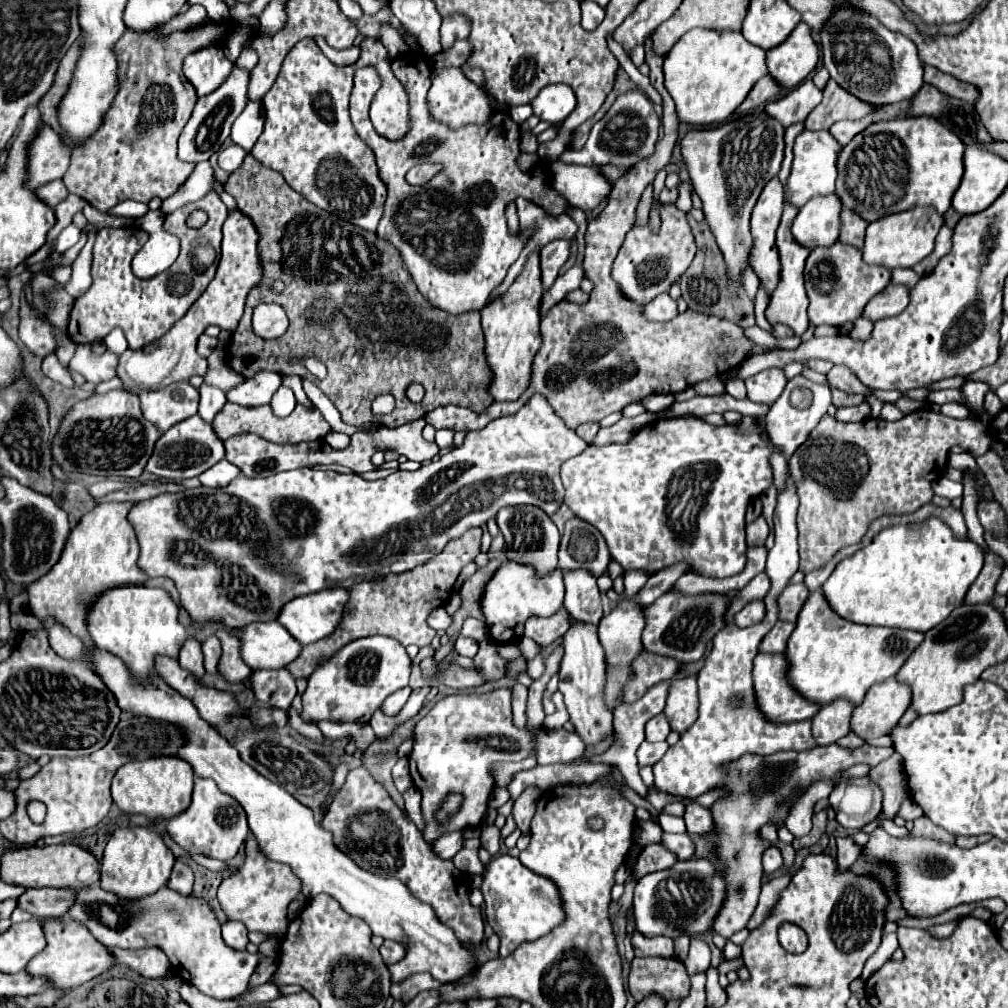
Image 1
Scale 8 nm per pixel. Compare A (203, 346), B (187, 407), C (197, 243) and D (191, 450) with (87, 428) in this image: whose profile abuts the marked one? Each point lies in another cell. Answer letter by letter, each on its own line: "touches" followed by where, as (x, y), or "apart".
A: apart
B: touches (144, 415)
C: apart
D: touches (152, 452)

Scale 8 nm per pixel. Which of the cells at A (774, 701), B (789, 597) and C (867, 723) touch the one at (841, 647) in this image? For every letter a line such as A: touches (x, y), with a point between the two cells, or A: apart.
A: touches (794, 688)
B: touches (801, 608)
C: touches (871, 686)

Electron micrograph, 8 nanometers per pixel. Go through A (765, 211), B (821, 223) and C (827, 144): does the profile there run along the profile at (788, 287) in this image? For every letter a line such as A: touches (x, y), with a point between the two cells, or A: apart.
A: touches (777, 250)
B: touches (792, 233)
C: touches (792, 205)

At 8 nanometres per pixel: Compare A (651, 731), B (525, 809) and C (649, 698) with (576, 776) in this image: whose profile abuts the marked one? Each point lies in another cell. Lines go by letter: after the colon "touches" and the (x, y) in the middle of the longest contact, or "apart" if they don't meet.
A: apart
B: touches (527, 787)
C: touches (597, 762)

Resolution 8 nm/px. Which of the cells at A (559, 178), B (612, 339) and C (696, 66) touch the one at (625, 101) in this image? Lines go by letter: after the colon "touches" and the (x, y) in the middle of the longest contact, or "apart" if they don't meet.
A: touches (577, 164)
B: touches (646, 157)
C: apart

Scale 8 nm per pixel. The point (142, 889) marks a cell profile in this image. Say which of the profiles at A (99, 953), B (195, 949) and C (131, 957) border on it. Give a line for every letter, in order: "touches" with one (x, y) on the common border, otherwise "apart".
A: apart
B: touches (128, 899)
C: apart

